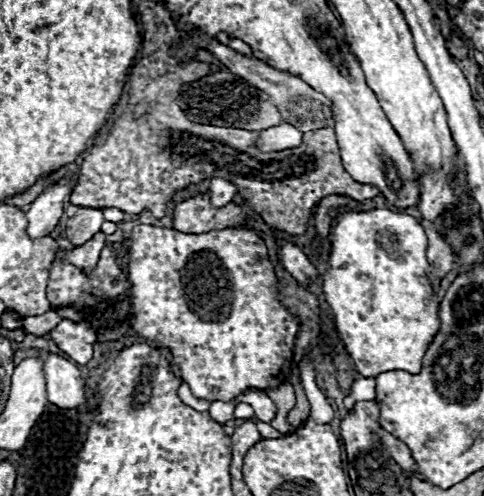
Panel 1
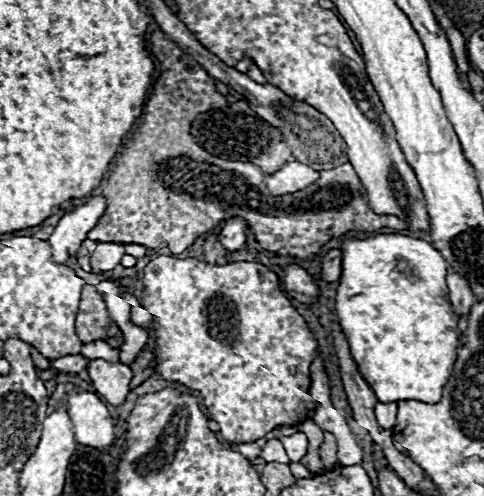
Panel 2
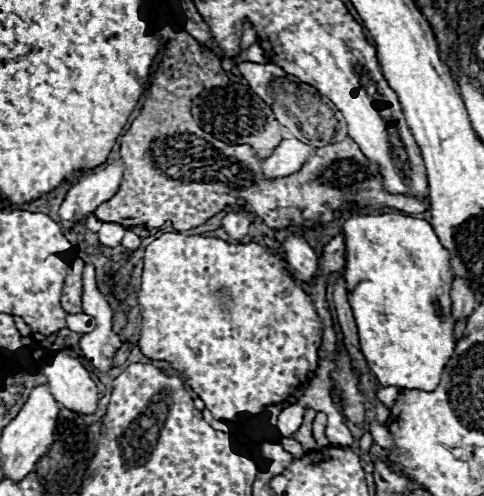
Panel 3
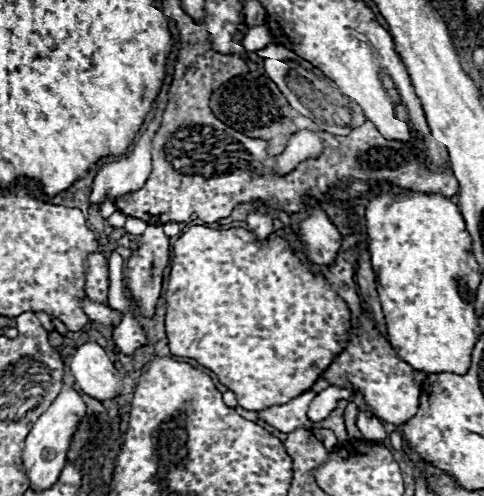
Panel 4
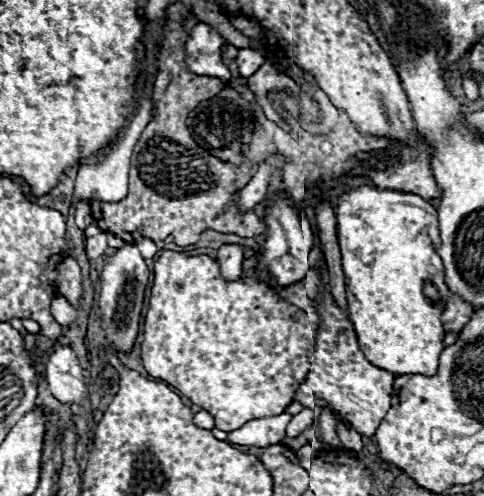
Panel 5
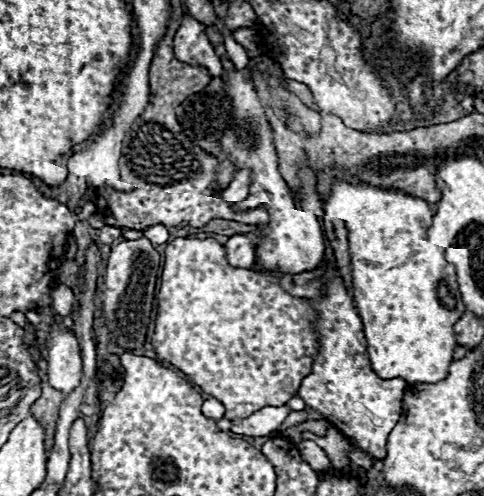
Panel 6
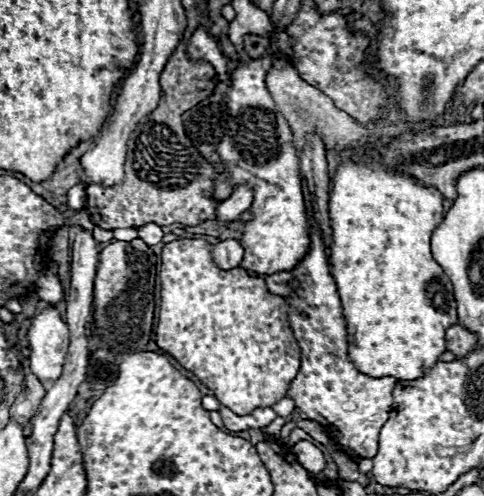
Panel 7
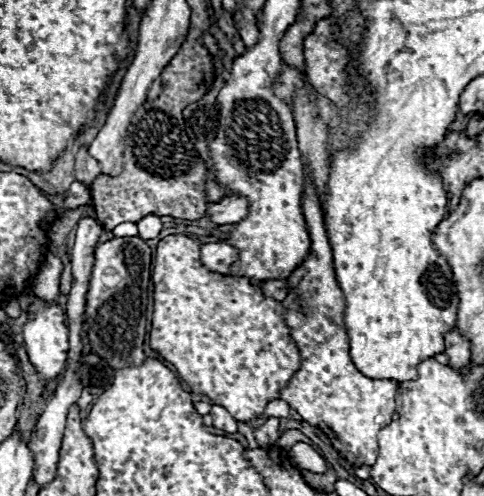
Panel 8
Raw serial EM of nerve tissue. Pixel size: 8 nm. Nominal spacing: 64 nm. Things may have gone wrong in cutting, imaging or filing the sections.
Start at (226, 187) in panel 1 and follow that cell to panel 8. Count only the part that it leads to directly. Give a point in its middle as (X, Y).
(217, 256)

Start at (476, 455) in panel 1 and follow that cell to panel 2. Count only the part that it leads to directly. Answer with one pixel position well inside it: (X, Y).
(482, 412)

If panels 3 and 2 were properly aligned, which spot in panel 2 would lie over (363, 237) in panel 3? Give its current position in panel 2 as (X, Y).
(357, 252)

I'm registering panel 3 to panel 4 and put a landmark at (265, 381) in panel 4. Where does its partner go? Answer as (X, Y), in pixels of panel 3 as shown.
(236, 390)

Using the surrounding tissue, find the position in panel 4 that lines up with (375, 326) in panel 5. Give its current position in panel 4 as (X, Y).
(405, 321)

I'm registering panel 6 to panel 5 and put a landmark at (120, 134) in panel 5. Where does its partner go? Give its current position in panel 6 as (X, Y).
(112, 126)

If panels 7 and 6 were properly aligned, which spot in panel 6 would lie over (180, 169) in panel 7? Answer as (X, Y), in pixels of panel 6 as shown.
(172, 162)

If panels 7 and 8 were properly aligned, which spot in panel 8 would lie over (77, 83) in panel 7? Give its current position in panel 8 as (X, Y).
(76, 84)

